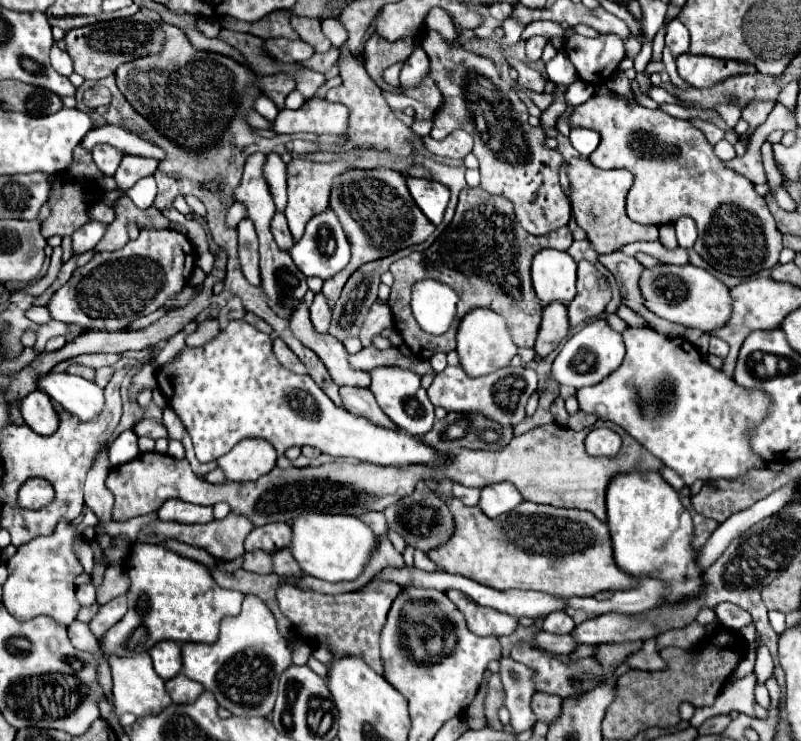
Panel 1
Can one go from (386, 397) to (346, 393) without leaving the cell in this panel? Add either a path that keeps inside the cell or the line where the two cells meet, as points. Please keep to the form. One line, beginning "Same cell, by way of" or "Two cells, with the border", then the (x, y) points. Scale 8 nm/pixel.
Two cells, with the border (369, 388), (373, 392), (379, 407), (394, 423), (394, 426)

